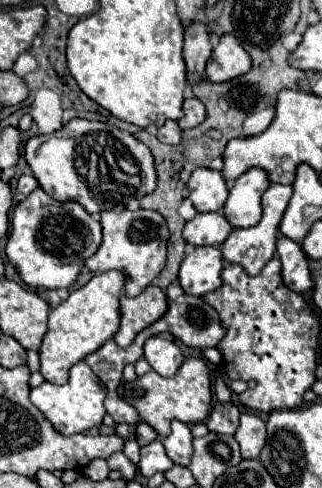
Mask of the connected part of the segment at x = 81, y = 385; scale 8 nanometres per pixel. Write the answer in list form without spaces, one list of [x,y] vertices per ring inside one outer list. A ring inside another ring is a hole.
[[[77,362],[69,370],[67,384],[57,386],[51,382],[43,382],[41,386],[31,390],[31,402],[45,414],[45,418],[55,426],[55,430],[65,436],[87,432],[93,426],[101,426],[105,416],[105,406],[103,406],[105,398],[107,398],[105,384],[97,380],[95,372],[85,362]]]

